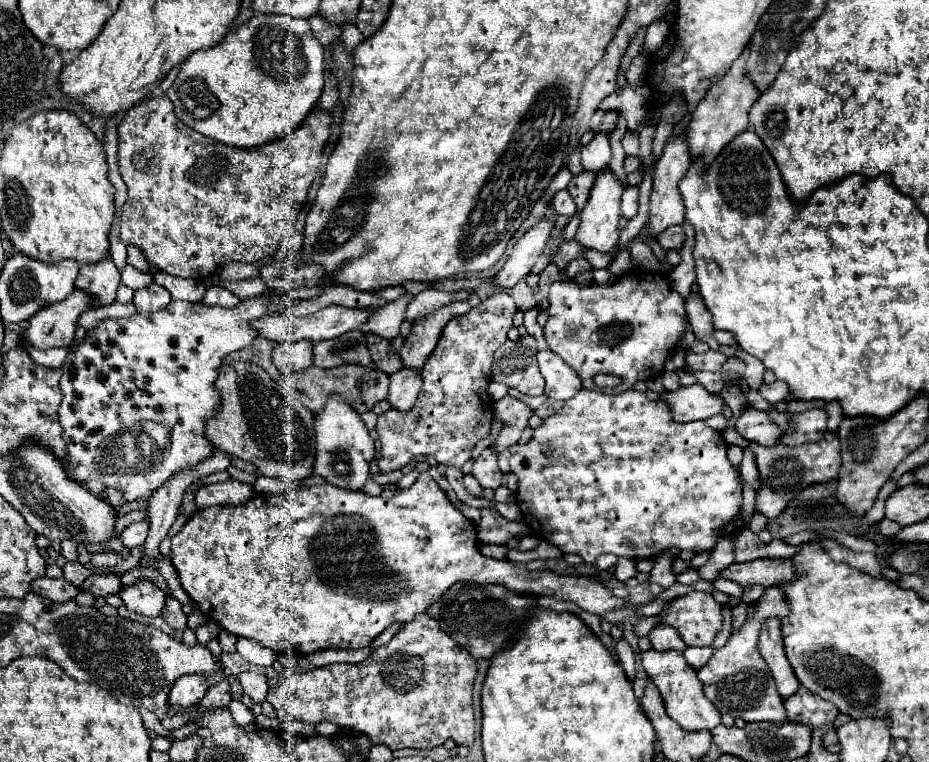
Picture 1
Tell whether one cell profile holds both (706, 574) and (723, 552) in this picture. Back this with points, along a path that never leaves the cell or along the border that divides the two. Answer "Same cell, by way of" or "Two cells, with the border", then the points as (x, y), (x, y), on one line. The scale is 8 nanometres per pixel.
Same cell, by way of (715, 563)

